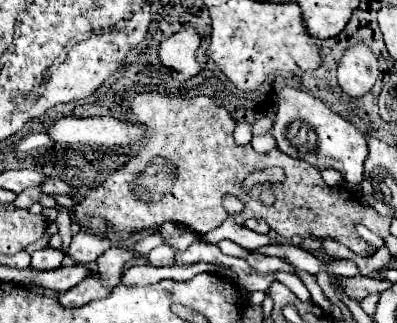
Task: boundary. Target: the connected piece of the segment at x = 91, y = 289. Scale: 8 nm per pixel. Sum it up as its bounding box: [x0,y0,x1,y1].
[58,273,110,307]

